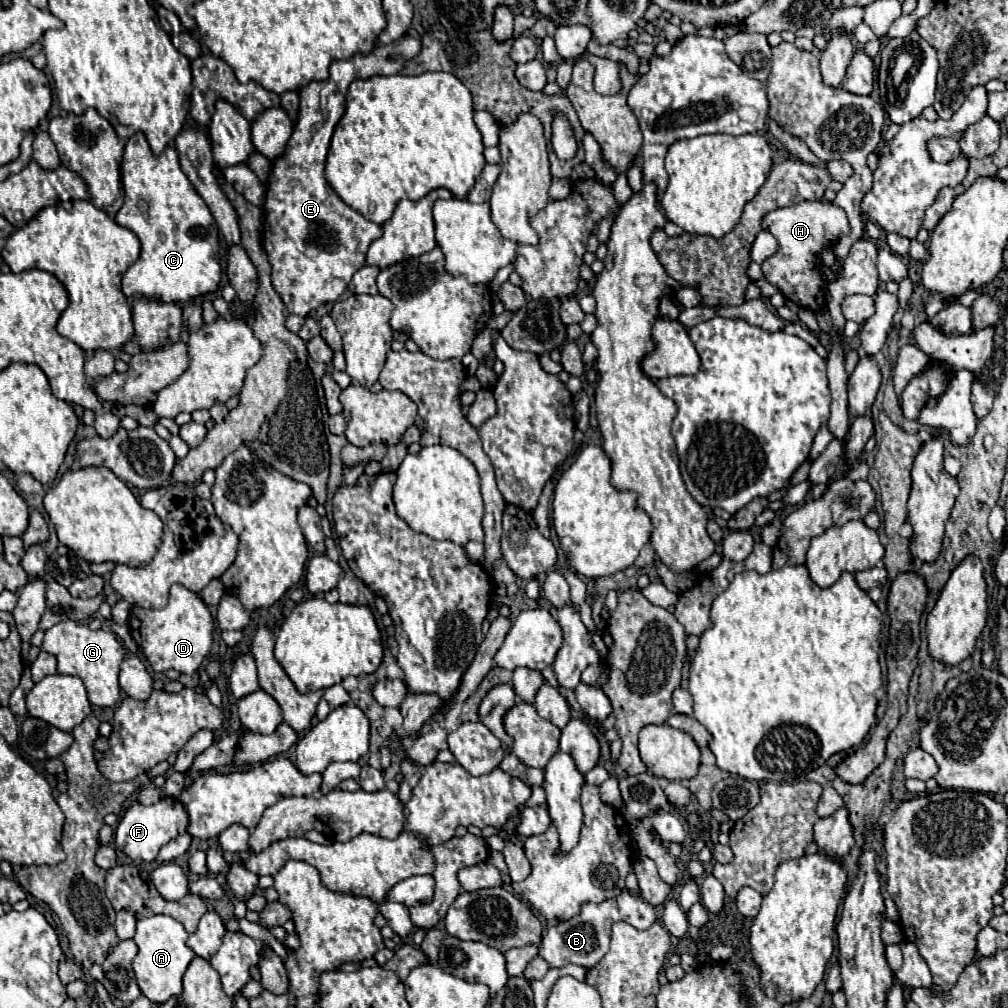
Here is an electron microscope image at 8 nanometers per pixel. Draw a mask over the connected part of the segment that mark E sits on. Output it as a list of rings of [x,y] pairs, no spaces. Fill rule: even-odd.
[[[412,35],[402,37],[390,45],[376,47],[370,55],[354,55],[348,61],[336,61],[330,67],[330,79],[334,83],[334,91],[326,97],[326,107],[320,105],[320,91],[324,89],[326,81],[312,81],[308,87],[300,89],[300,109],[298,121],[294,125],[294,133],[288,139],[286,151],[272,161],[272,169],[266,179],[266,201],[264,201],[264,249],[272,263],[272,283],[278,295],[282,297],[284,305],[290,313],[306,317],[312,309],[320,303],[336,301],[348,287],[352,275],[366,265],[366,251],[368,245],[382,235],[380,225],[364,219],[352,207],[348,207],[330,187],[324,177],[324,163],[326,153],[330,147],[330,137],[334,133],[334,125],[344,115],[344,97],[348,93],[348,85],[352,79],[368,79],[372,75],[394,75],[404,69],[404,63],[420,53],[420,41]]]

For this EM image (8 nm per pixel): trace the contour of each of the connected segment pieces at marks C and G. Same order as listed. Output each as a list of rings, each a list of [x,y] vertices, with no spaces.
[[[144,133],[132,135],[124,145],[122,185],[124,205],[116,213],[116,223],[136,233],[136,237],[142,243],[138,261],[132,267],[128,267],[128,271],[122,277],[122,293],[132,299],[150,299],[160,303],[184,303],[198,295],[214,293],[222,277],[218,225],[208,205],[200,199],[200,195],[194,191],[188,177],[180,169],[178,151],[174,147],[168,147],[160,157],[154,157]]]
[[[66,619],[52,625],[44,633],[42,649],[52,653],[58,659],[58,673],[76,675],[84,681],[84,687],[88,691],[88,699],[92,705],[114,707],[118,703],[118,697],[120,697],[118,673],[120,673],[120,663],[124,659],[124,649],[112,631],[108,629],[92,631],[88,625],[80,625]]]

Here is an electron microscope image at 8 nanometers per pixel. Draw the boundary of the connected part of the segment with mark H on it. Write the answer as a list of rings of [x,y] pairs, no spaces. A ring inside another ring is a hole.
[[[802,201],[784,209],[774,209],[762,219],[762,229],[770,231],[778,241],[778,251],[762,263],[764,279],[780,289],[780,293],[810,311],[820,311],[826,301],[824,287],[828,281],[822,275],[822,251],[832,247],[840,237],[848,235],[850,223],[840,207],[830,201]]]

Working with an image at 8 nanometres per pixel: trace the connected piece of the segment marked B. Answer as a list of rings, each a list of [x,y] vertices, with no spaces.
[[[624,889],[618,897],[606,899],[602,903],[586,903],[580,915],[548,929],[548,933],[544,935],[540,943],[538,957],[542,957],[550,967],[564,967],[568,963],[574,963],[574,965],[590,969],[608,953],[610,927],[616,921],[628,921],[636,929],[648,929],[656,921],[656,911],[648,901],[644,901],[638,895],[632,895],[632,891],[628,889]]]

